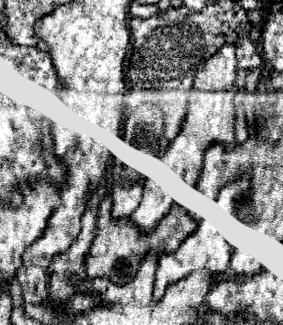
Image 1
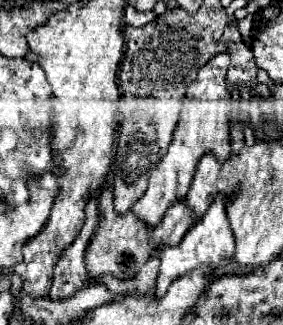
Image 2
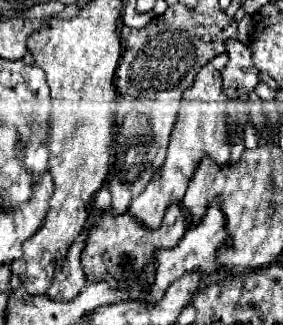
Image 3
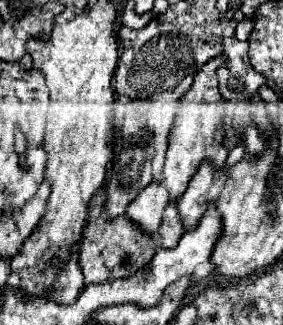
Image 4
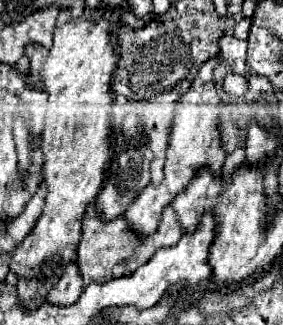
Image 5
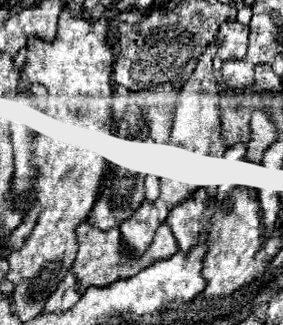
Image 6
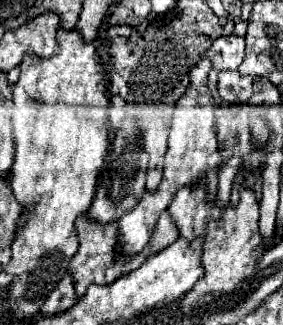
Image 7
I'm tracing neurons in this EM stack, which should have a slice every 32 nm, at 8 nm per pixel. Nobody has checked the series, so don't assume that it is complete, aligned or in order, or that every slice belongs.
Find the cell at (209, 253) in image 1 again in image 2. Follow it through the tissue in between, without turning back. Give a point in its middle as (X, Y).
(210, 241)

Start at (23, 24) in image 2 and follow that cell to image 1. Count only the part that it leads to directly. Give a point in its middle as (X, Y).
(23, 9)

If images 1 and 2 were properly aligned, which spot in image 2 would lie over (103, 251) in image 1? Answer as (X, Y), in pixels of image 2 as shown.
(107, 245)

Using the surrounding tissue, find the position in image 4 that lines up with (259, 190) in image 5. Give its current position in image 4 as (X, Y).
(259, 190)

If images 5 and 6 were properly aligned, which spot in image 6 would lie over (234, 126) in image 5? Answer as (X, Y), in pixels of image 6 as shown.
(236, 116)

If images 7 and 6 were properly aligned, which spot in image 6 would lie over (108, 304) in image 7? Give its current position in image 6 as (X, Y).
(108, 306)

